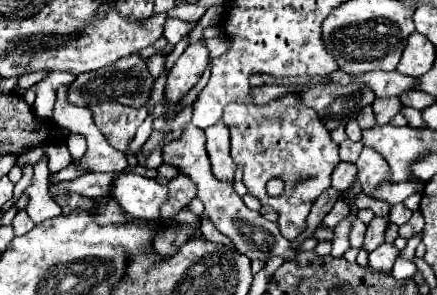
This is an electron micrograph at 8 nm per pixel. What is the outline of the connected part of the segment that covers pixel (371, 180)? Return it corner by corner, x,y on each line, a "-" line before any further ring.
364,146
356,166
358,166
358,182
362,184
362,192
370,198
388,202
390,206
404,202
418,188
412,182
400,182
400,186
390,186
388,162
368,146

